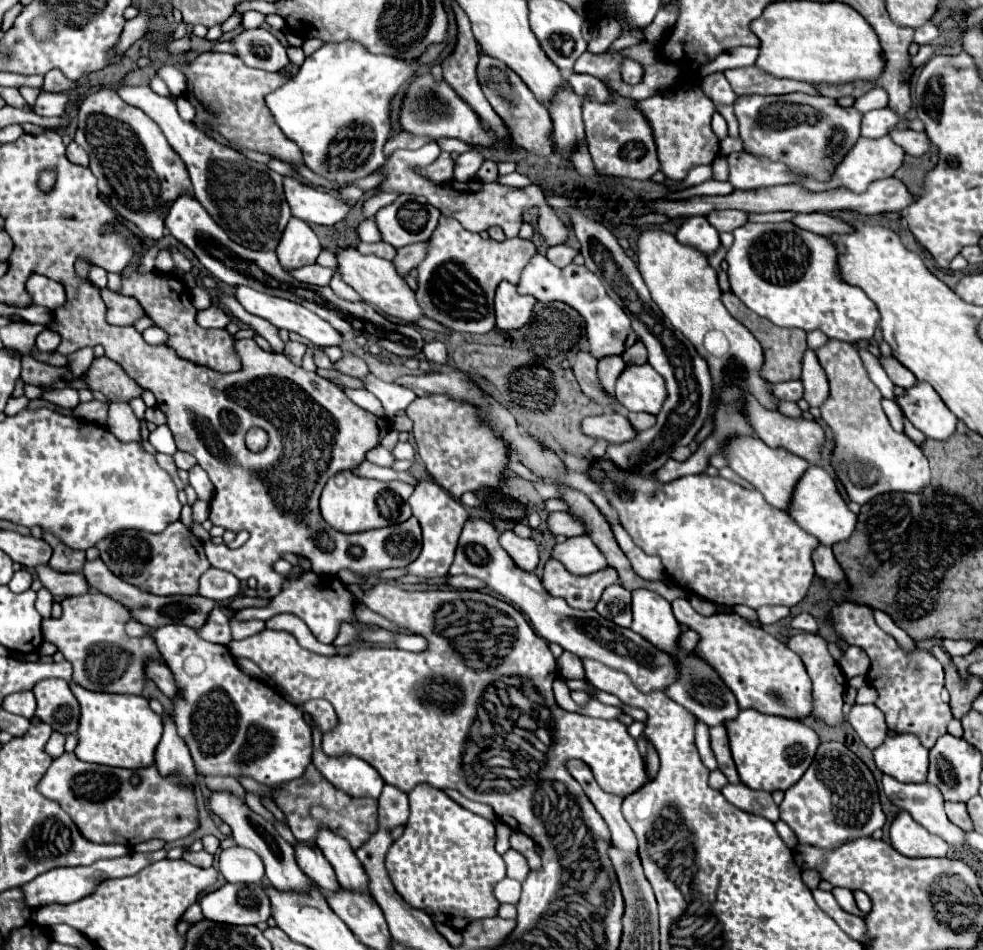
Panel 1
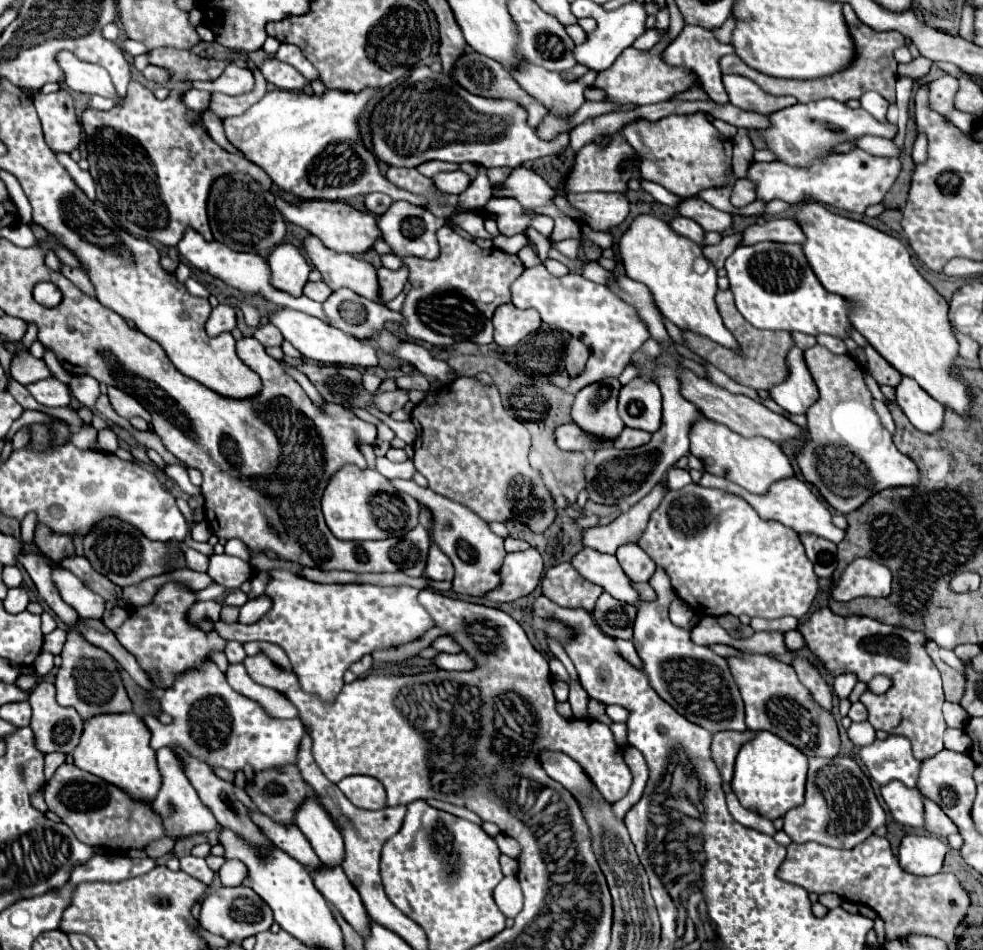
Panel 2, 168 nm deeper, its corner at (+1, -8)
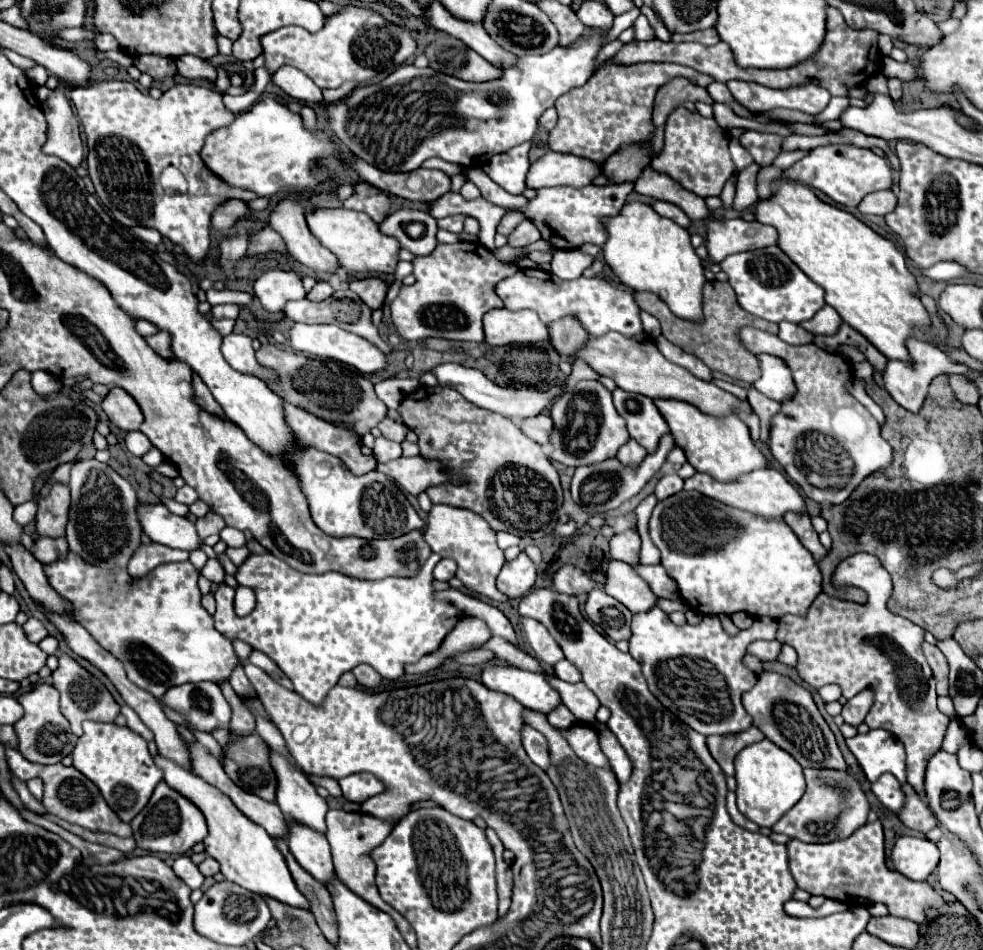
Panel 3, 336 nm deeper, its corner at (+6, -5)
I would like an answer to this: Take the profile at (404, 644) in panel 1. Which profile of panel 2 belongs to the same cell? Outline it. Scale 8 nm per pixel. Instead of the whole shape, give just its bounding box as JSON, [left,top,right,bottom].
[433,652,473,670]

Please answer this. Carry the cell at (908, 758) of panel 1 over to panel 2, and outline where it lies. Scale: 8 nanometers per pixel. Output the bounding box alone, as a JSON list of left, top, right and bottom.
[859,736,921,788]

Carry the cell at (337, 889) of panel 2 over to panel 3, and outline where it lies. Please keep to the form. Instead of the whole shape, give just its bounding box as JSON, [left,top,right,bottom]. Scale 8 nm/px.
[288,819,334,883]

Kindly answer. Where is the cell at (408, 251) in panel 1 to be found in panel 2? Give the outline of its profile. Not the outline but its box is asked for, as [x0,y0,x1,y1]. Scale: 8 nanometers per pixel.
[377,264,409,302]

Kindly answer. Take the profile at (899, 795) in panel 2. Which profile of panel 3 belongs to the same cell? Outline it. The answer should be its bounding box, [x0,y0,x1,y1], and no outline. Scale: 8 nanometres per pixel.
[870,773,904,811]

